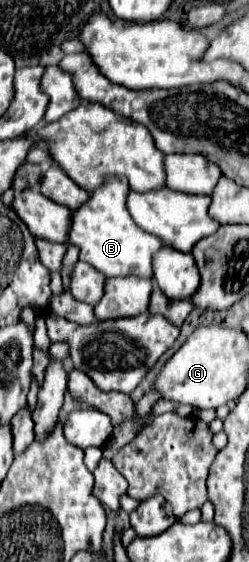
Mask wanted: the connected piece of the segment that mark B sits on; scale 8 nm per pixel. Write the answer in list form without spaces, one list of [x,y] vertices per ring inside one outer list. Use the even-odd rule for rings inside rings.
[[[111,176],[107,182],[93,192],[87,204],[83,204],[73,214],[69,244],[79,246],[79,260],[91,264],[97,272],[105,276],[139,276],[153,278],[153,256],[161,250],[161,238],[143,232],[131,218],[127,210],[127,196],[131,188],[127,178]]]

